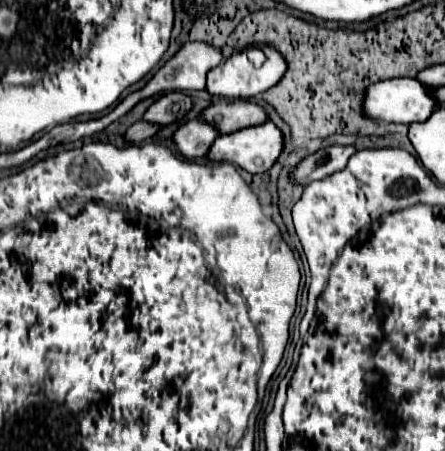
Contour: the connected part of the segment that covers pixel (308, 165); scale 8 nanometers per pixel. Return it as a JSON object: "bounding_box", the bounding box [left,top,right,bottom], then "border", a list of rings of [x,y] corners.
{"bounding_box":[292,145,356,183],"border":[[[334,145],[334,147],[326,147],[326,149],[320,149],[318,153],[314,155],[308,155],[298,167],[296,171],[292,173],[294,181],[300,181],[300,183],[312,183],[316,179],[322,179],[326,175],[332,175],[340,169],[346,167],[348,159],[356,153],[356,147],[354,145]]]}

